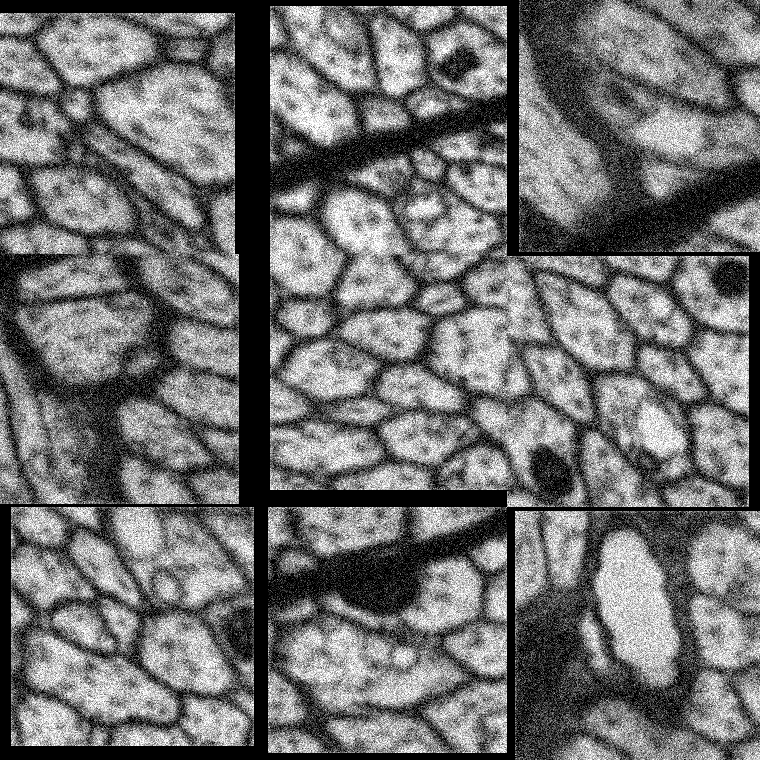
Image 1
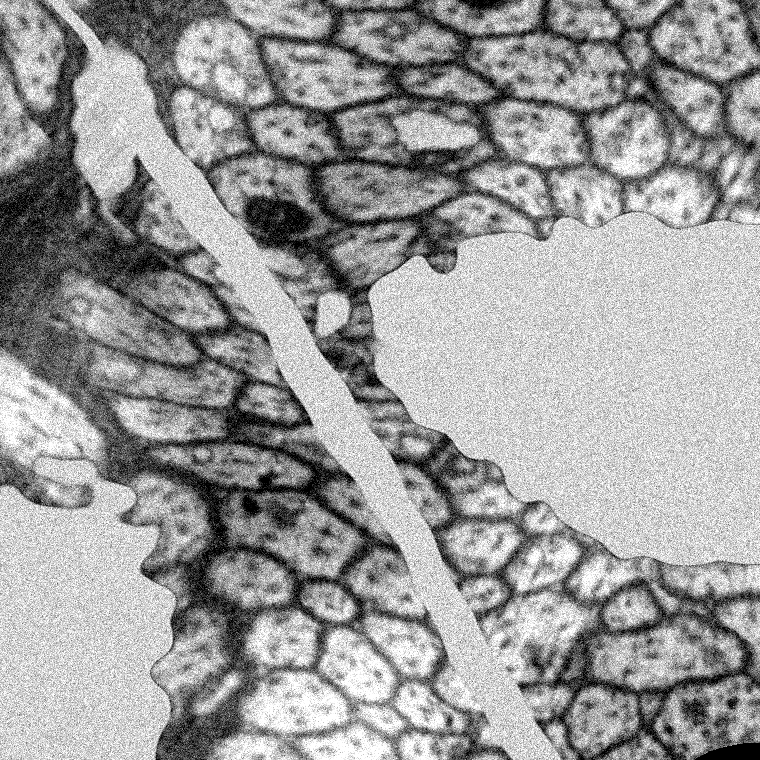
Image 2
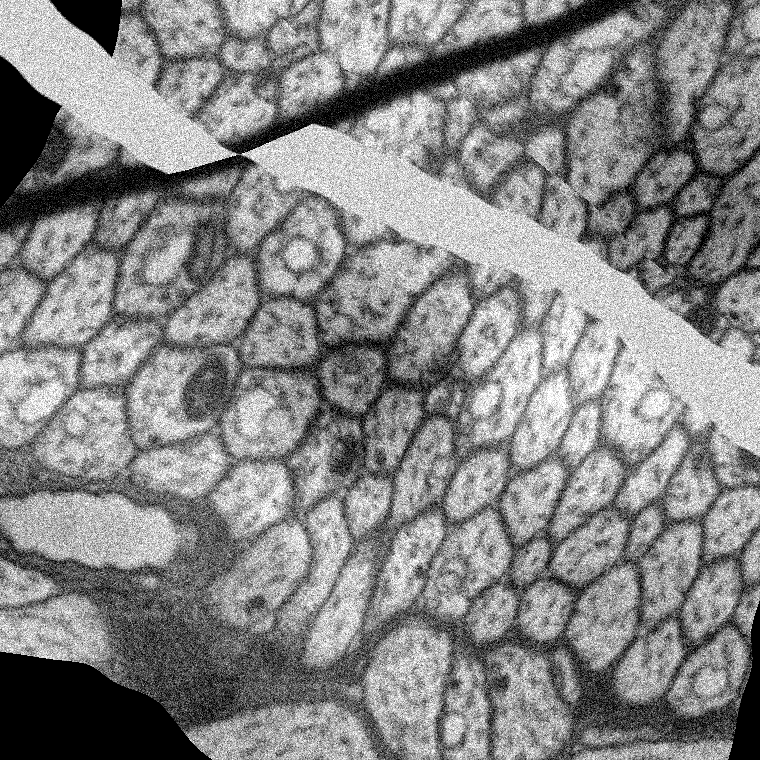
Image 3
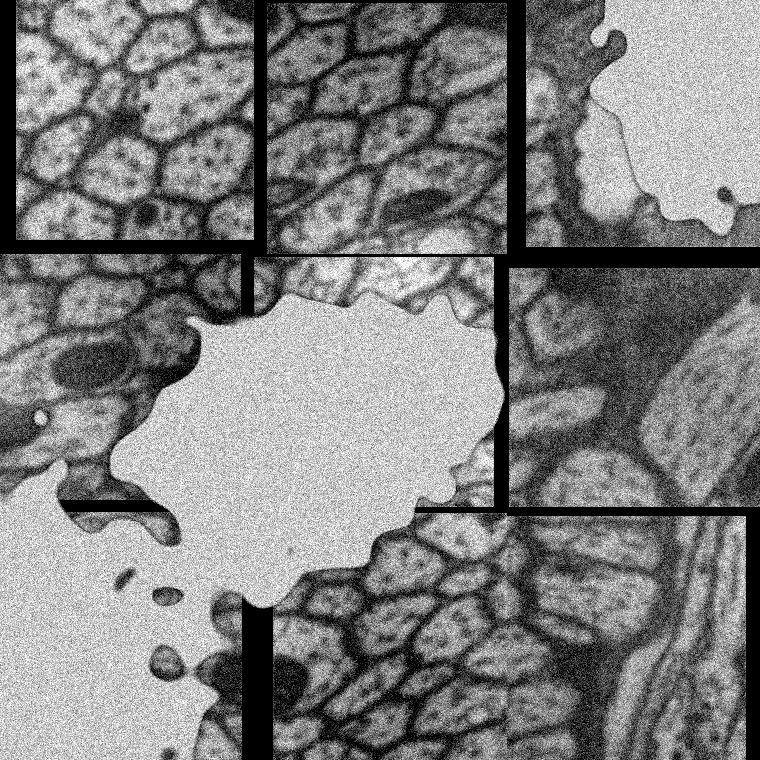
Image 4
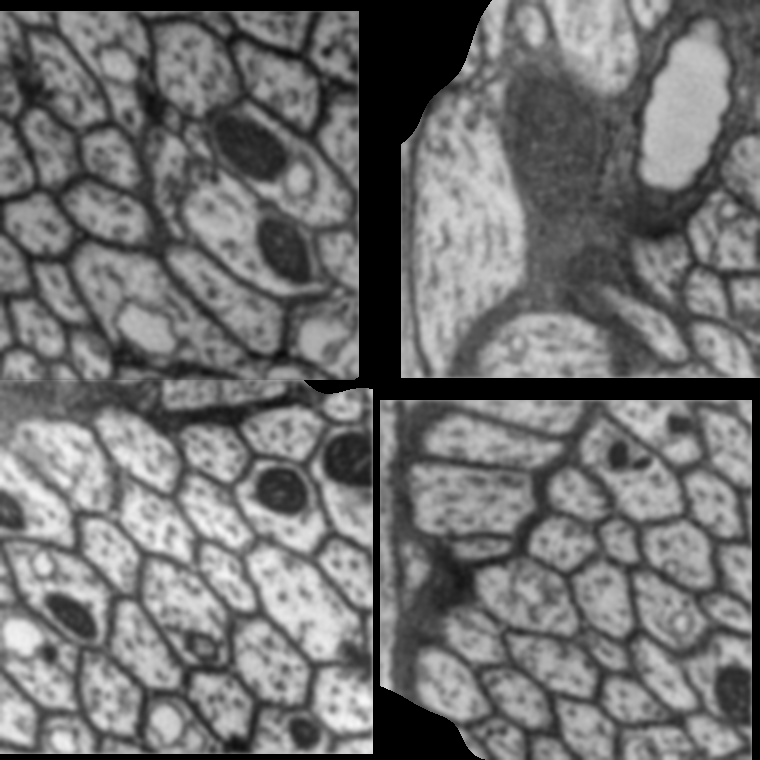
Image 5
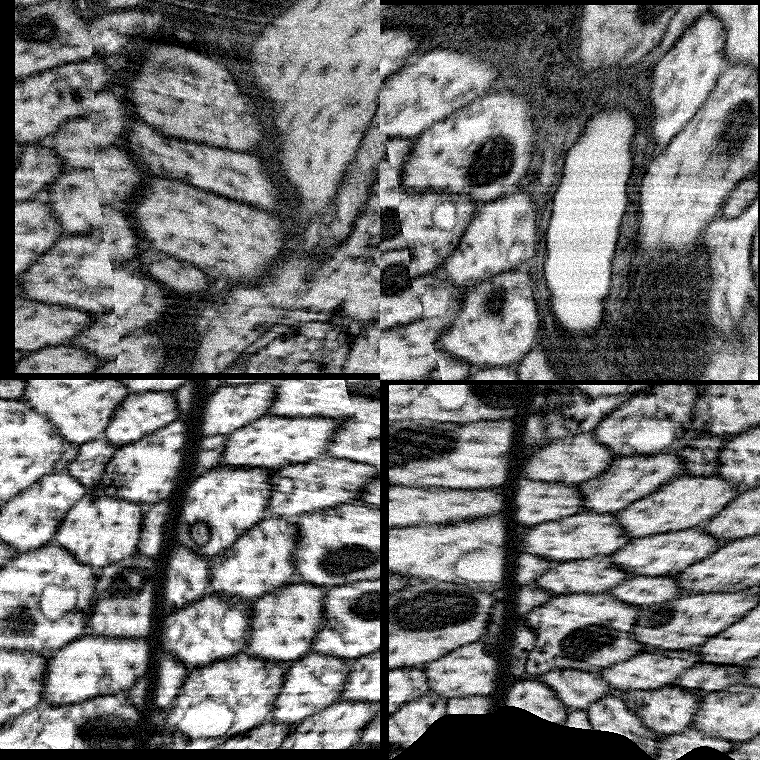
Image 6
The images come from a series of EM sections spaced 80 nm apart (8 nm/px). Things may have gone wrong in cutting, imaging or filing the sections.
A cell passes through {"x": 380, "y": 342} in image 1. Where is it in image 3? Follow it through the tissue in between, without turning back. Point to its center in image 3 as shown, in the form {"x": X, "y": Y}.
{"x": 593, "y": 487}

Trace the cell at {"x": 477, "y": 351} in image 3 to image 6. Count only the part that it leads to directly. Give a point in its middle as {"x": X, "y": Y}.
{"x": 631, "y": 479}

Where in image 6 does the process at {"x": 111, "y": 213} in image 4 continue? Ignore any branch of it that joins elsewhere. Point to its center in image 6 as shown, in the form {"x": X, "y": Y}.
{"x": 12, "y": 603}

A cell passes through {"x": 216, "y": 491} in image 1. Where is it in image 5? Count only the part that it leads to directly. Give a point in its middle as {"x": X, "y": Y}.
{"x": 525, "y": 703}

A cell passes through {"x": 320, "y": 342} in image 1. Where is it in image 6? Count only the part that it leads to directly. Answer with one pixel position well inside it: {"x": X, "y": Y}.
{"x": 25, "y": 231}

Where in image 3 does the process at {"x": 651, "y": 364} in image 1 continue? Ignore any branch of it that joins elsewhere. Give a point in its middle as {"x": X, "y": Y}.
{"x": 122, "y": 212}

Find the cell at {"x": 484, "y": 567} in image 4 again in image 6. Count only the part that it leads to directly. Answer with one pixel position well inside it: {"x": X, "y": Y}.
{"x": 37, "y": 168}

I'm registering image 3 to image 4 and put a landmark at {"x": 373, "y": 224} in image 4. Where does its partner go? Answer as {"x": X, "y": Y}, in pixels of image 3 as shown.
{"x": 231, "y": 341}

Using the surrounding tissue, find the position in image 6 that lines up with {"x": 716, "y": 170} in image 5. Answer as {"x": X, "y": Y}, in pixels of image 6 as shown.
{"x": 539, "y": 247}

